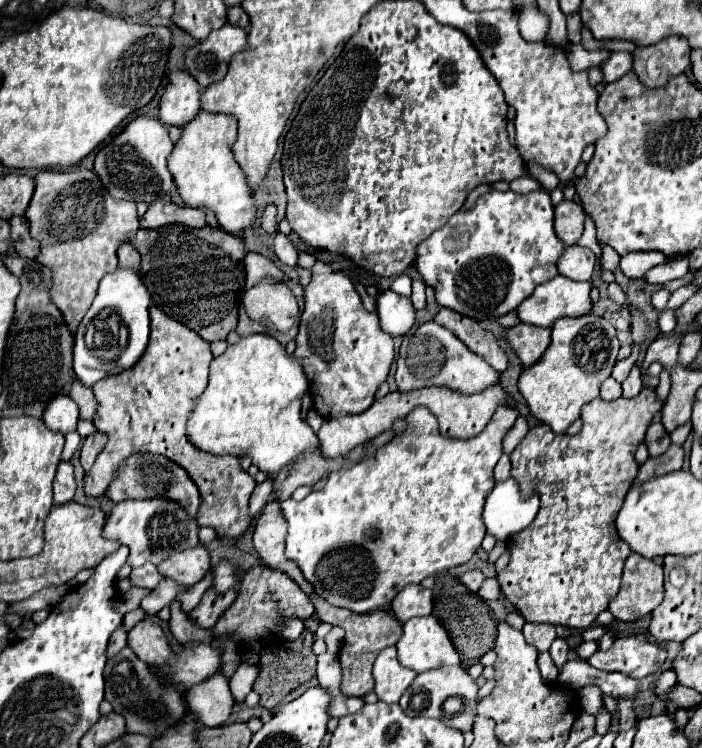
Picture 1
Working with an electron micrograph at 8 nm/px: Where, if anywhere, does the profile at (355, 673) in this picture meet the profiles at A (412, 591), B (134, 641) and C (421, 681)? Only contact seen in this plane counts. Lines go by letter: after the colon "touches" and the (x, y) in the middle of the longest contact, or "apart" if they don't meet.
A: touches (397, 618)
B: apart
C: apart

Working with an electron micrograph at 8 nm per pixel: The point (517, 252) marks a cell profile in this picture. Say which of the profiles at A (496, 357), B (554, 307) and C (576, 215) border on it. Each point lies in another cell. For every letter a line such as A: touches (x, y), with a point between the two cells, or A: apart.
A: touches (459, 313)
B: touches (534, 289)
C: touches (554, 228)

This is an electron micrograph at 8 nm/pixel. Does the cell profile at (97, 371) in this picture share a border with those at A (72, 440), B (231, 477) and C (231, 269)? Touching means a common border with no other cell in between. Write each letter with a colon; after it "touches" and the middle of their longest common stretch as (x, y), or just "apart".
A: apart
B: touches (139, 357)
C: touches (145, 286)

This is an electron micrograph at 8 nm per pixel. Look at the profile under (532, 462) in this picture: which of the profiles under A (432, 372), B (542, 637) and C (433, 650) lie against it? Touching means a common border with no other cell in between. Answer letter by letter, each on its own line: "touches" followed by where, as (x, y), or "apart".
A: apart
B: touches (542, 622)
C: apart

